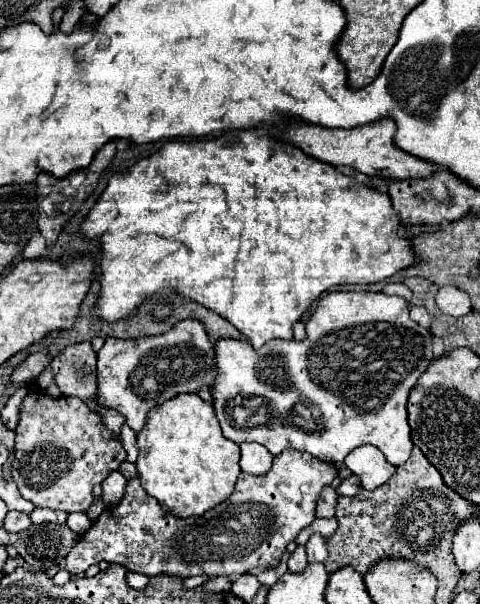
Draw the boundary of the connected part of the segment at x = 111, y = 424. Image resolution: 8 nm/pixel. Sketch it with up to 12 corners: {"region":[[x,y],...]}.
{"region":[[98,406],[104,424],[112,432],[120,432],[124,416],[116,410]]}

